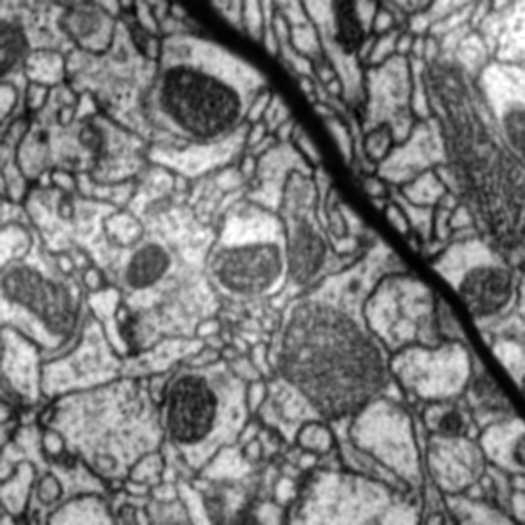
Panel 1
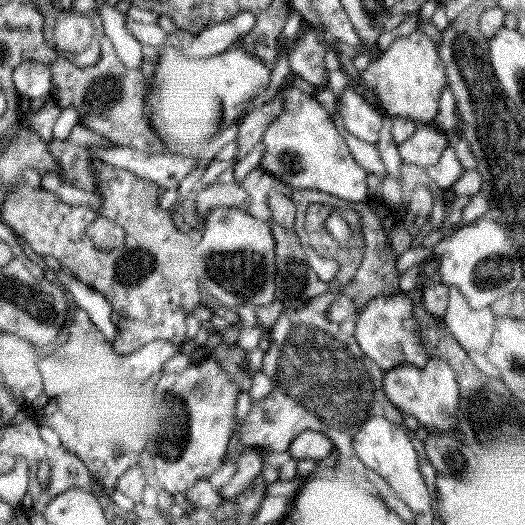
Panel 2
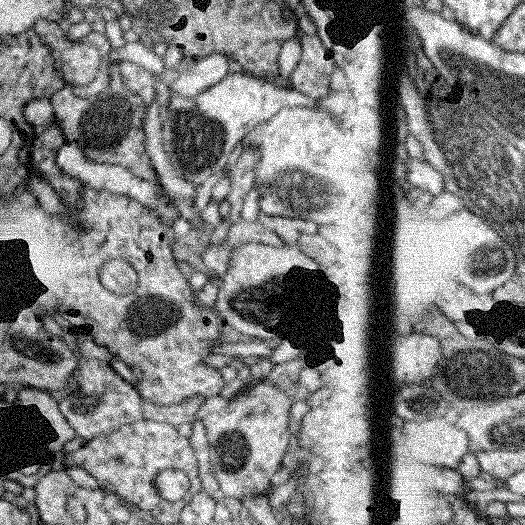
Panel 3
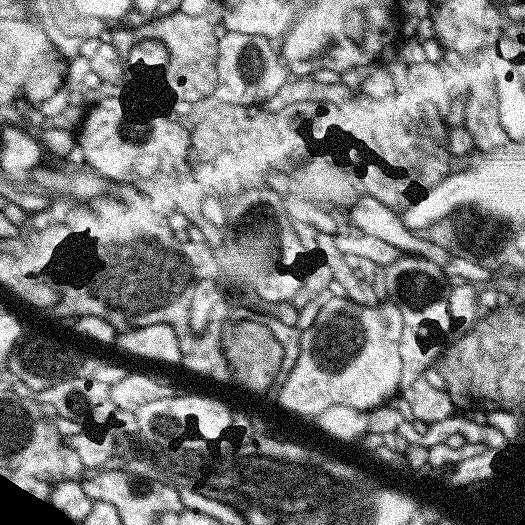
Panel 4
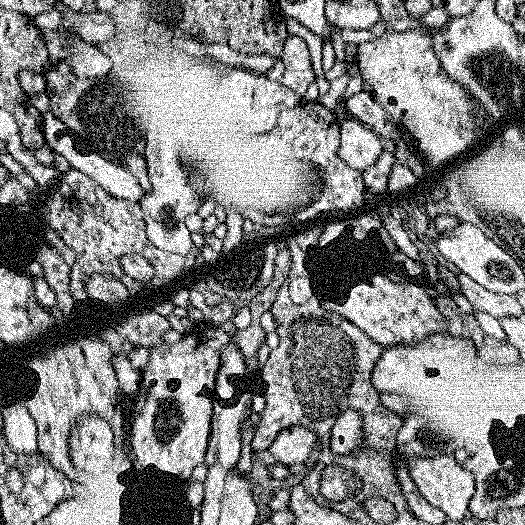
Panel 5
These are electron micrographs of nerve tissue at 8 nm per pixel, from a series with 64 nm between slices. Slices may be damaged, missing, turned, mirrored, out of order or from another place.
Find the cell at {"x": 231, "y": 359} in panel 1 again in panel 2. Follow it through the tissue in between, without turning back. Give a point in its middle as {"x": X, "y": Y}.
{"x": 231, "y": 358}

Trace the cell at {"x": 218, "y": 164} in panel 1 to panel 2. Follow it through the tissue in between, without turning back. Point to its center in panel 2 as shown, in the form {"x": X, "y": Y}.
{"x": 170, "y": 169}

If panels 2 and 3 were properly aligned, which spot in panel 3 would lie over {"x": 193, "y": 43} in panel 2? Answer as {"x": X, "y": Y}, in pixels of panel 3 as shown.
{"x": 194, "y": 68}

